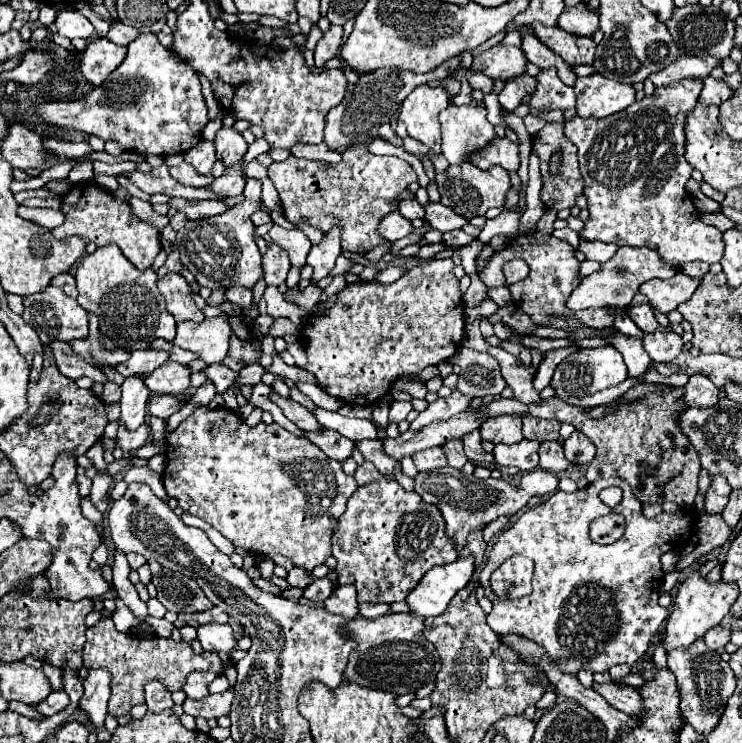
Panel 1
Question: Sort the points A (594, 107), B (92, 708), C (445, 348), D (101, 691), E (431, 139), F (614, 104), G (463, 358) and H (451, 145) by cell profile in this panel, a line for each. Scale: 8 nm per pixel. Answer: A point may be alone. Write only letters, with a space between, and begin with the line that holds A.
A F
B D
C
E
G
H

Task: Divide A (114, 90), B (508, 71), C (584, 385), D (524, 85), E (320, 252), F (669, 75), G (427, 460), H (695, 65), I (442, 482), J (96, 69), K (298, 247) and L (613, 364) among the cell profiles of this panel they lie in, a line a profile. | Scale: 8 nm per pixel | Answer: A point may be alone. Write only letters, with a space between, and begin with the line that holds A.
A
B
C L
D
E
F H
G
I
J
K

